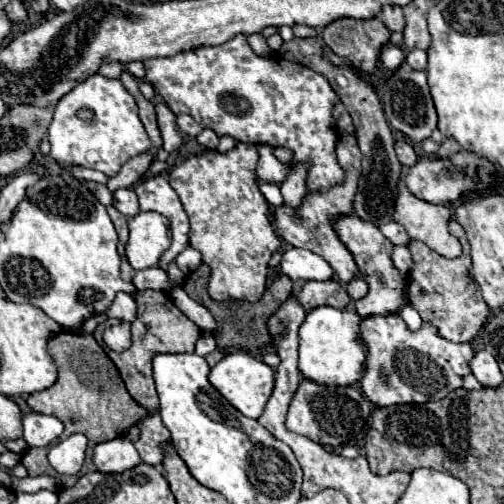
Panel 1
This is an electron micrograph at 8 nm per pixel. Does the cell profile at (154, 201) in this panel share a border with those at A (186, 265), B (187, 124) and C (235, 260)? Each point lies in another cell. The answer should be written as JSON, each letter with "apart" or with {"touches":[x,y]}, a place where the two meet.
{"A":{"touches":[180,252]},"B":"apart","C":{"touches":[182,206]}}

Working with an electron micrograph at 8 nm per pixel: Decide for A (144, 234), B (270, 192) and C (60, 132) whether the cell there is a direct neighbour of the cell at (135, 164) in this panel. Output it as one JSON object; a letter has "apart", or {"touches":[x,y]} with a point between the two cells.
{"A":"apart","B":"apart","C":{"touches":[129,160]}}

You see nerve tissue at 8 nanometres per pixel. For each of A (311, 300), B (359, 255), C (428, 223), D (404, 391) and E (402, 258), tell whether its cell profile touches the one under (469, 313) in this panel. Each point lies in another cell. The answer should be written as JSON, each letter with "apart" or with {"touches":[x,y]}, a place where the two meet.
{"A":"apart","B":{"touches":[407,288]},"C":{"touches":[438,252]},"D":{"touches":[441,336]},"E":{"touches":[411,258]}}

